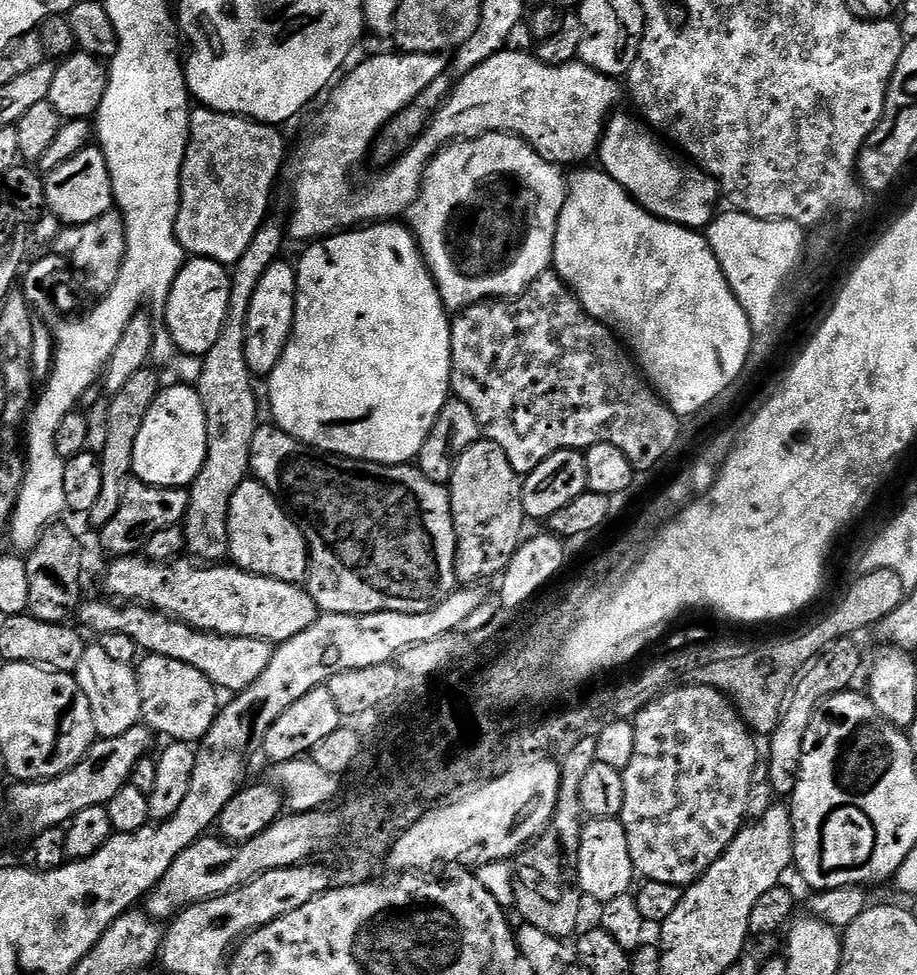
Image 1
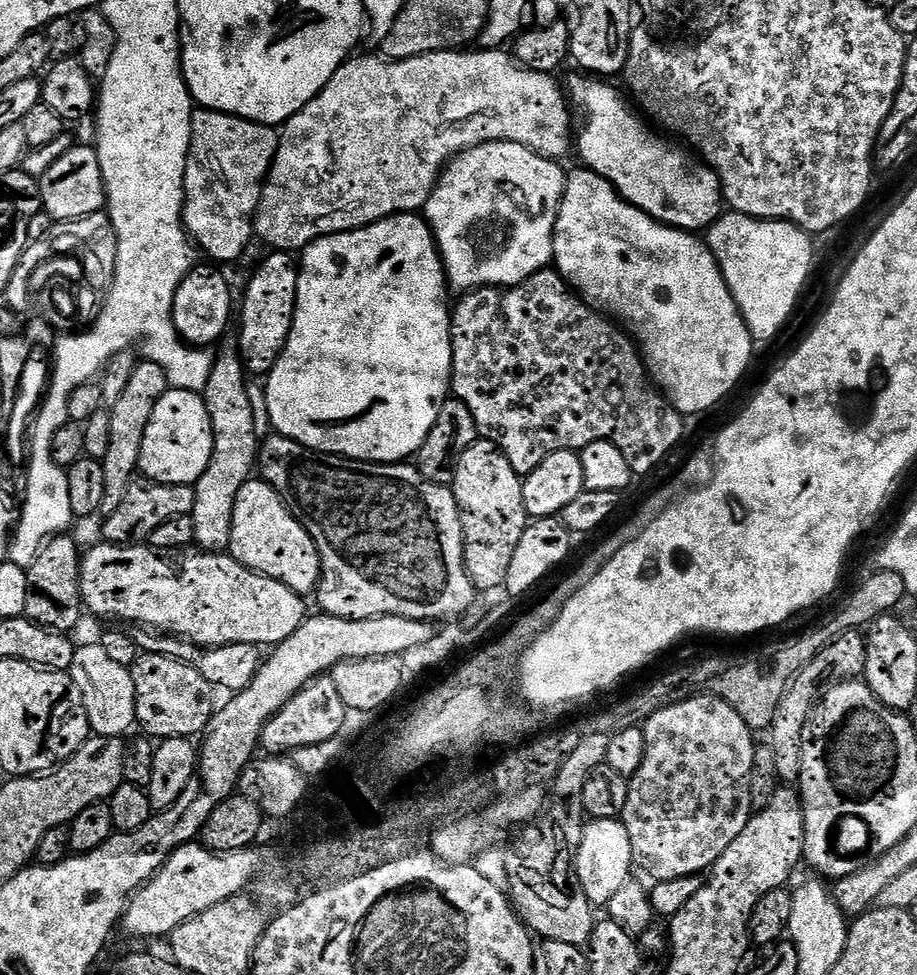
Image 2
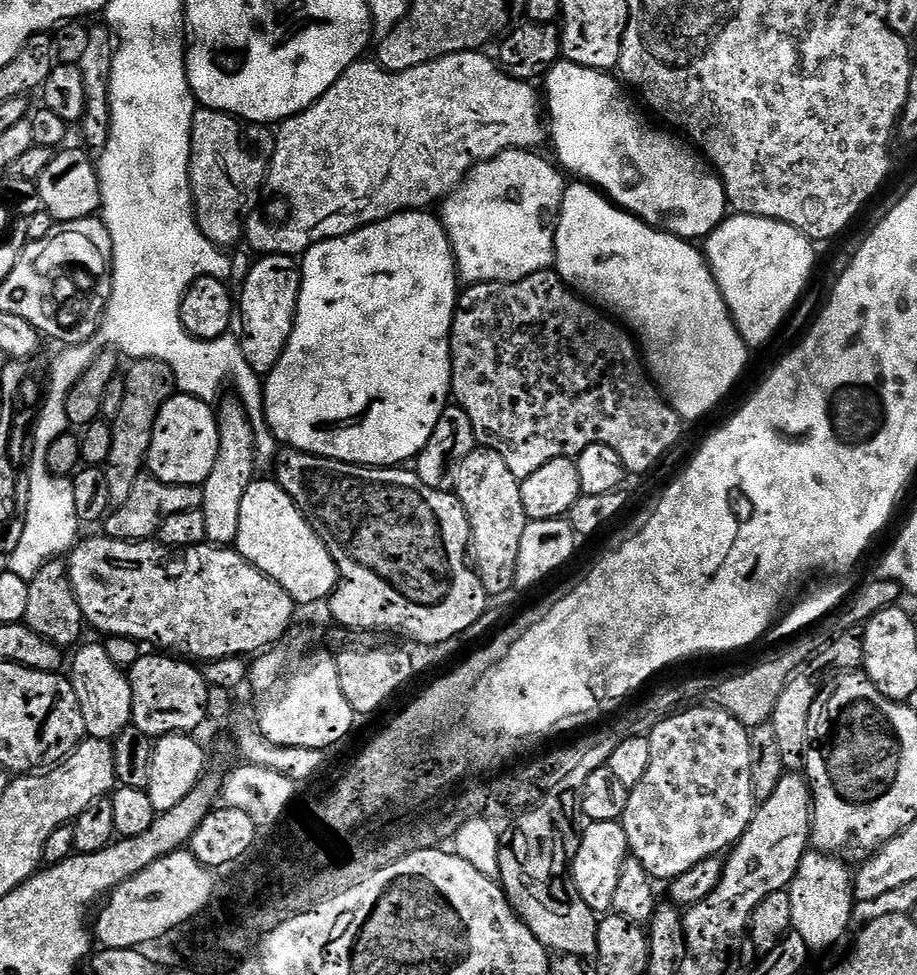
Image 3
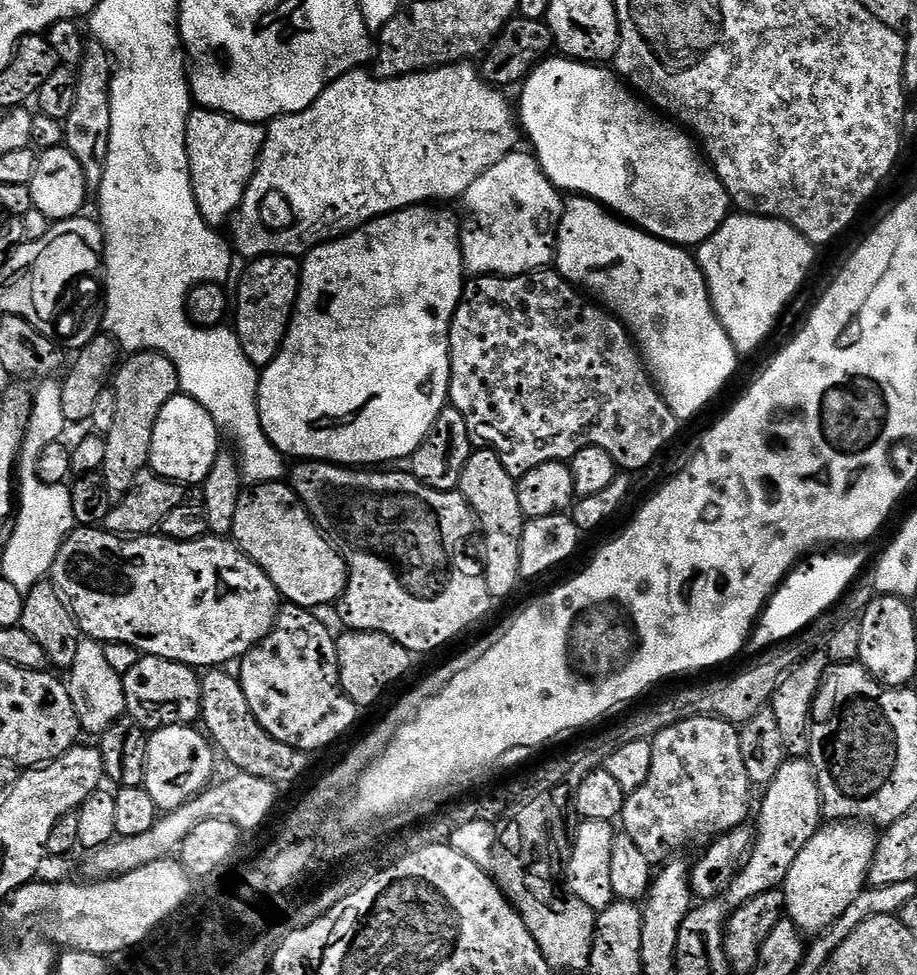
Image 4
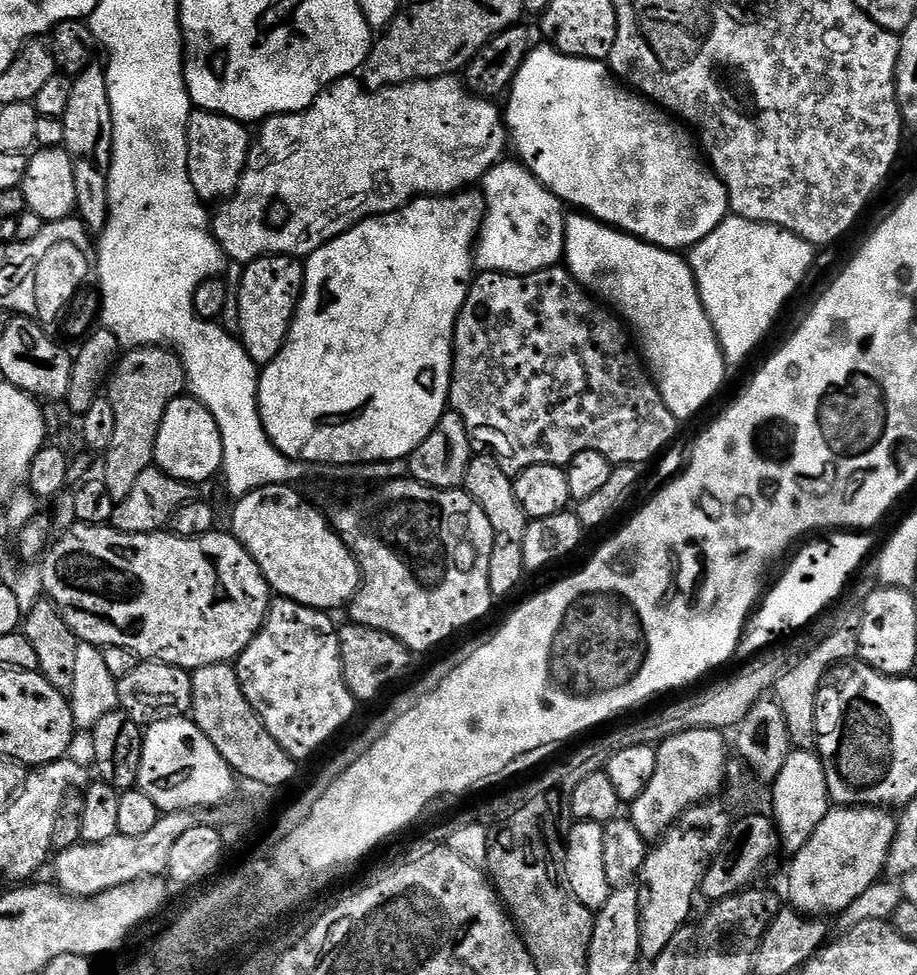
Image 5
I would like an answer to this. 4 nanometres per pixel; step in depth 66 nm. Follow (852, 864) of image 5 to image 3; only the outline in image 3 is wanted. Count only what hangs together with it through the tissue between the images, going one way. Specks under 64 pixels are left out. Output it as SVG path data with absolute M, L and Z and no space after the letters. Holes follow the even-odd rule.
M815 850L805 852L796 871L796 877L788 885L790 906L792 907L792 931L799 934L804 945L813 953L832 948L853 927L852 894L853 873L849 865L832 854Z

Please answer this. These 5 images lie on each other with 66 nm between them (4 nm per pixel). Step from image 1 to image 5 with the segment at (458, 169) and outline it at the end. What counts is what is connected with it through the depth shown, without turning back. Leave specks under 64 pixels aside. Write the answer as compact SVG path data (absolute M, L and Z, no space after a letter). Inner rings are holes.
M501 162L495 164L491 170L484 176L482 181L482 195L484 197L484 222L480 225L480 235L474 249L474 264L480 272L509 272L515 276L525 276L531 272L541 272L544 268L557 267L564 259L564 222L566 219L565 205L546 187L539 178L537 178L530 169L524 167L519 162L507 164Z

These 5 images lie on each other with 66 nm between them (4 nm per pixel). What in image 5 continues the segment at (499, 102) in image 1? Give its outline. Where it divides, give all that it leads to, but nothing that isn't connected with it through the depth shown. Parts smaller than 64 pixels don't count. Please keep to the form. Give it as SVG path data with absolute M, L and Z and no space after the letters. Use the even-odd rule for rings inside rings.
M455 75L450 76L439 76L433 80L414 80L410 84L399 84L393 88L382 88L379 90L369 90L364 87L363 83L356 78L345 78L342 80L335 80L329 88L324 89L321 92L320 97L317 98L314 103L304 109L302 112L286 112L283 116L270 116L267 120L263 121L259 125L260 128L260 137L257 135L255 137L252 148L248 152L248 165L244 167L244 173L242 178L238 182L235 192L231 196L227 197L219 205L220 208L217 212L214 212L214 215L210 220L210 227L212 230L212 235L216 237L216 241L220 243L220 249L224 251L225 257L229 261L237 260L240 263L240 266L247 266L256 259L257 256L295 256L297 258L307 258L312 255L312 253L318 251L321 246L326 242L330 242L336 236L340 236L347 230L347 228L353 228L356 224L360 223L361 220L366 220L370 216L380 216L384 212L393 212L401 208L403 204L408 204L410 201L417 196L451 196L454 192L462 192L468 189L471 189L473 186L479 185L483 181L484 176L493 168L495 164L501 163L502 157L500 156L504 152L504 147L507 149L510 144L510 137L508 135L507 127L504 123L504 117L502 115L501 109L499 107L495 108L493 101L488 98L481 98L478 96L472 95L467 88L464 87L463 83Z

